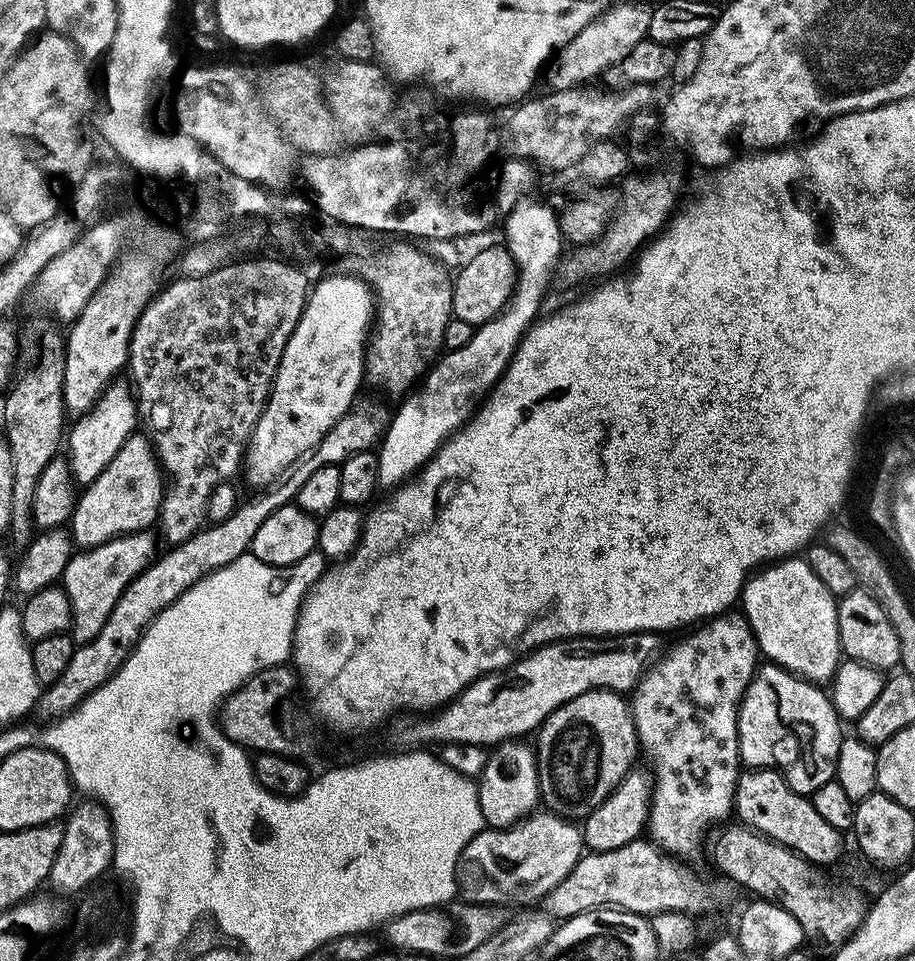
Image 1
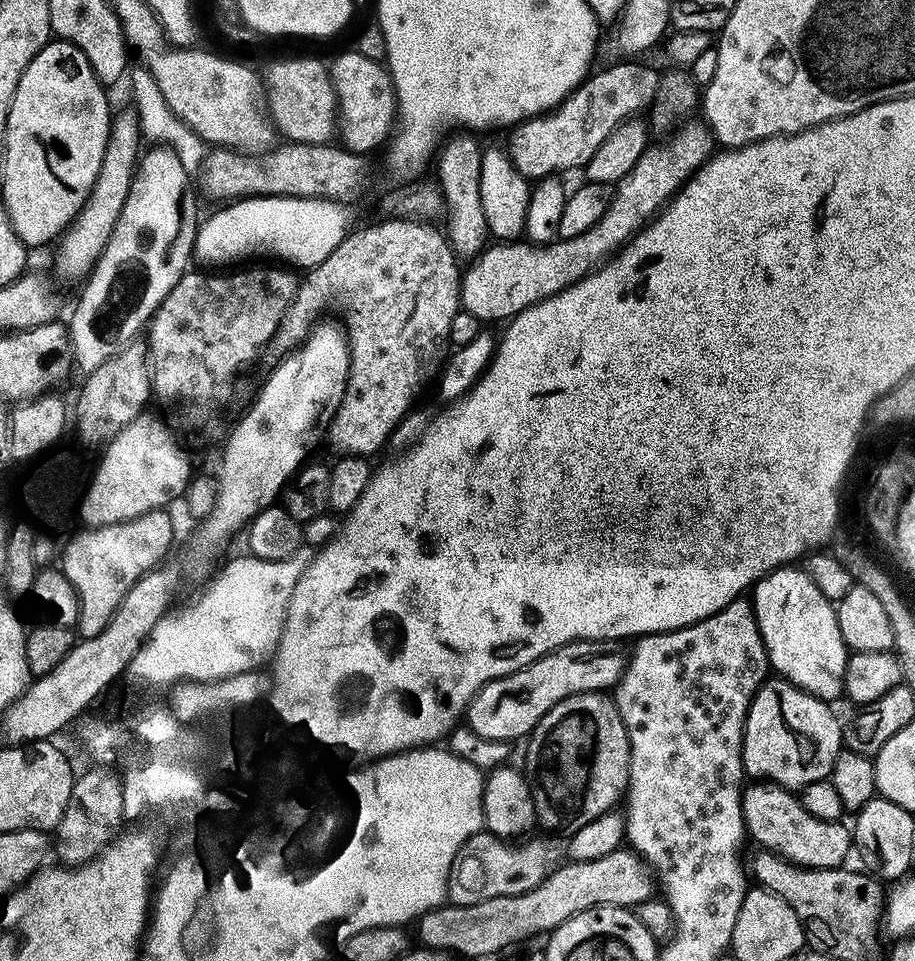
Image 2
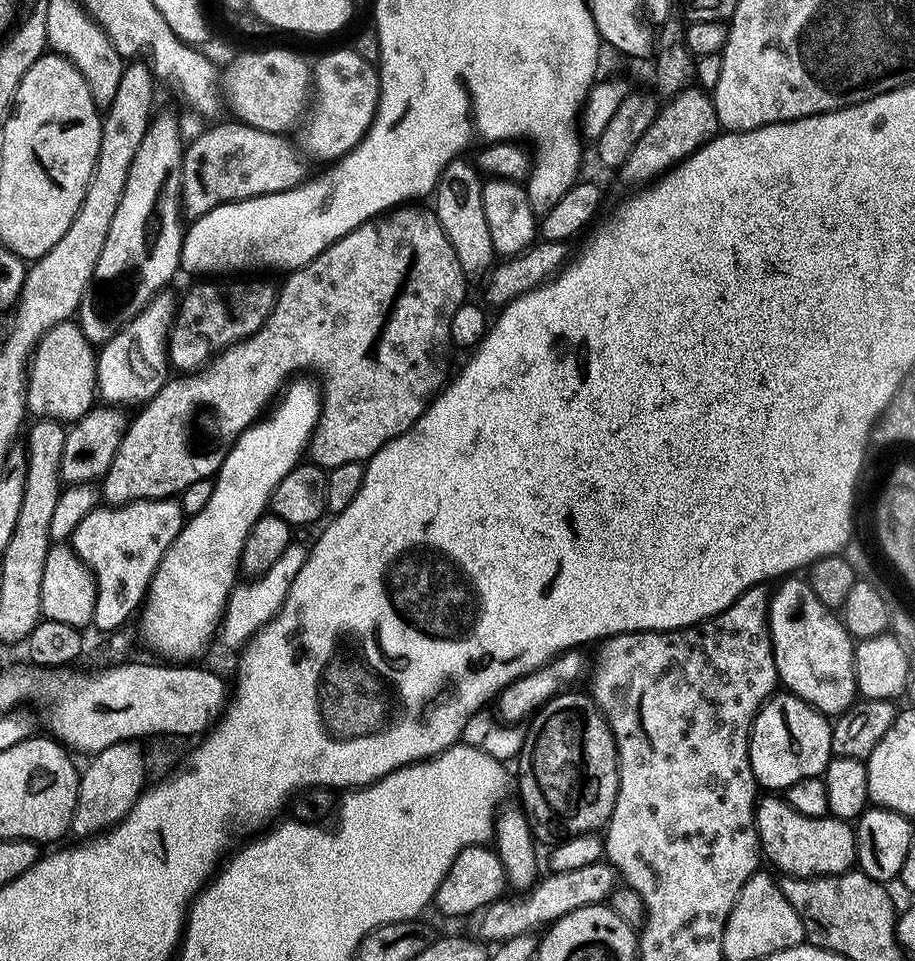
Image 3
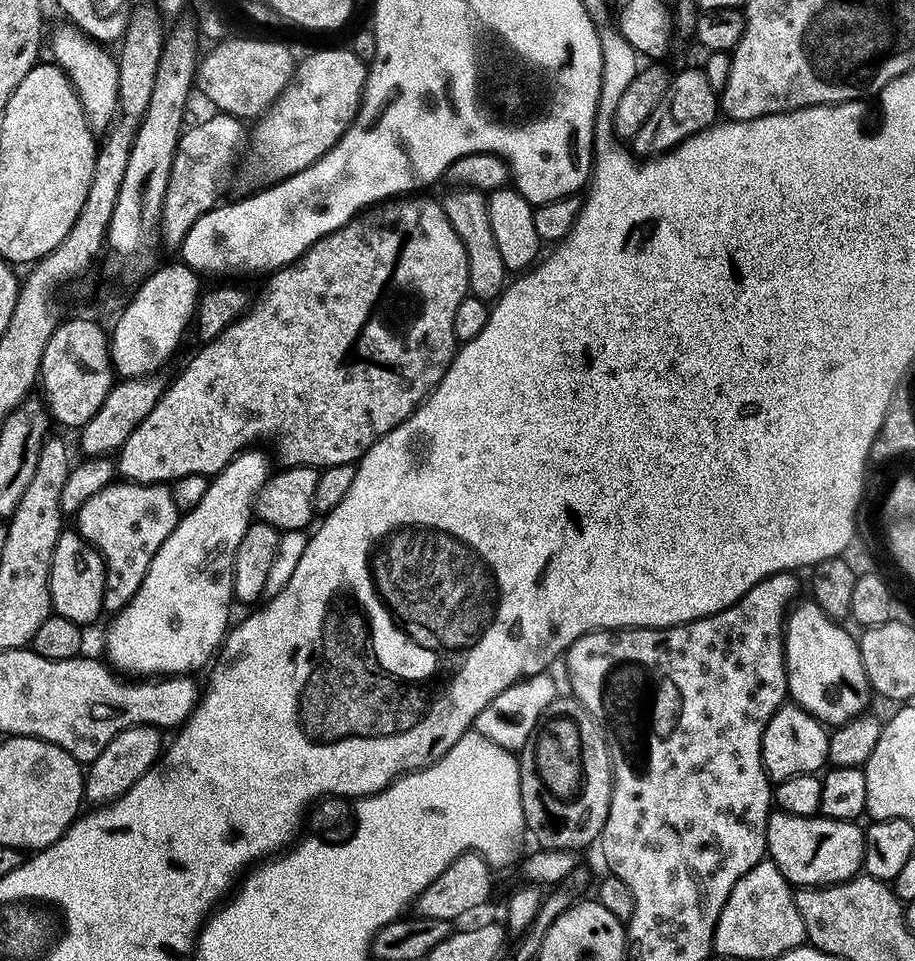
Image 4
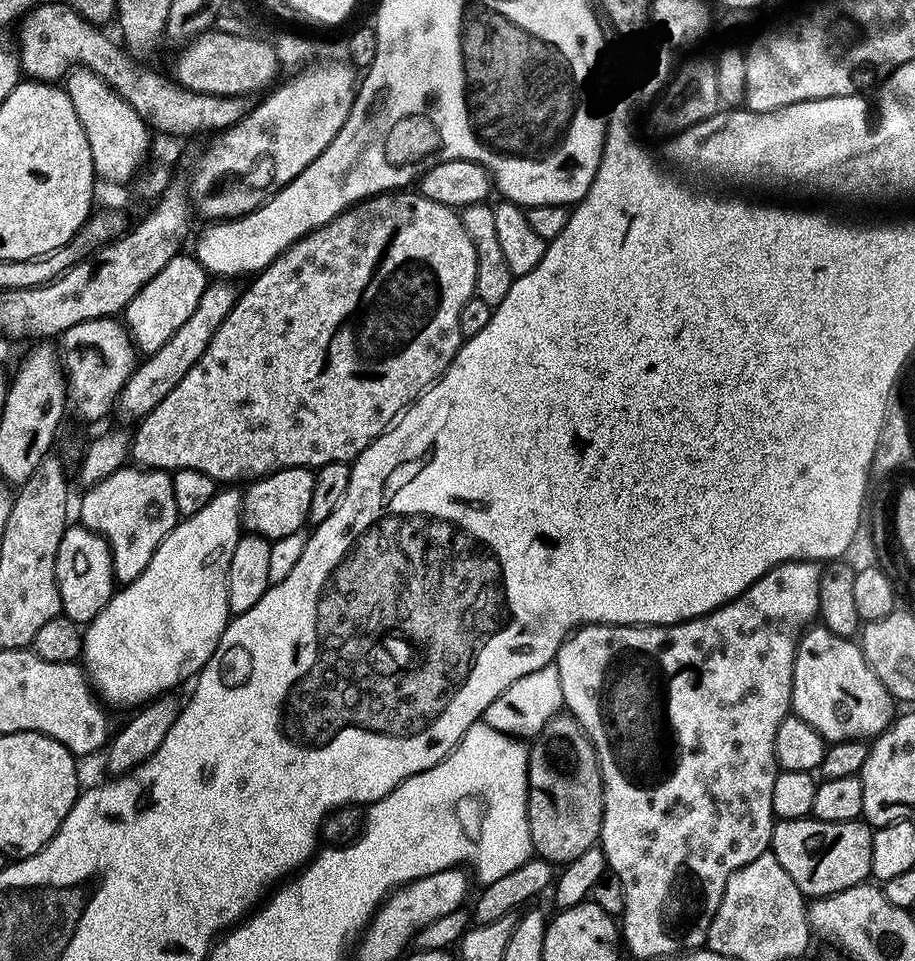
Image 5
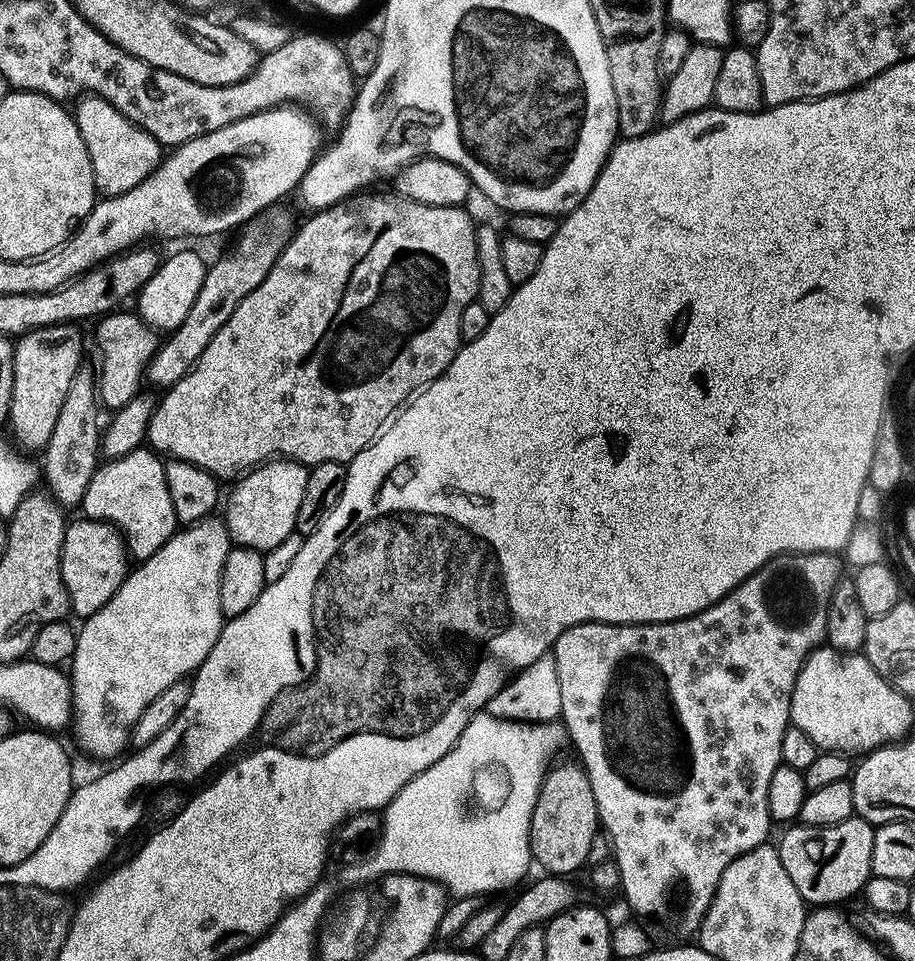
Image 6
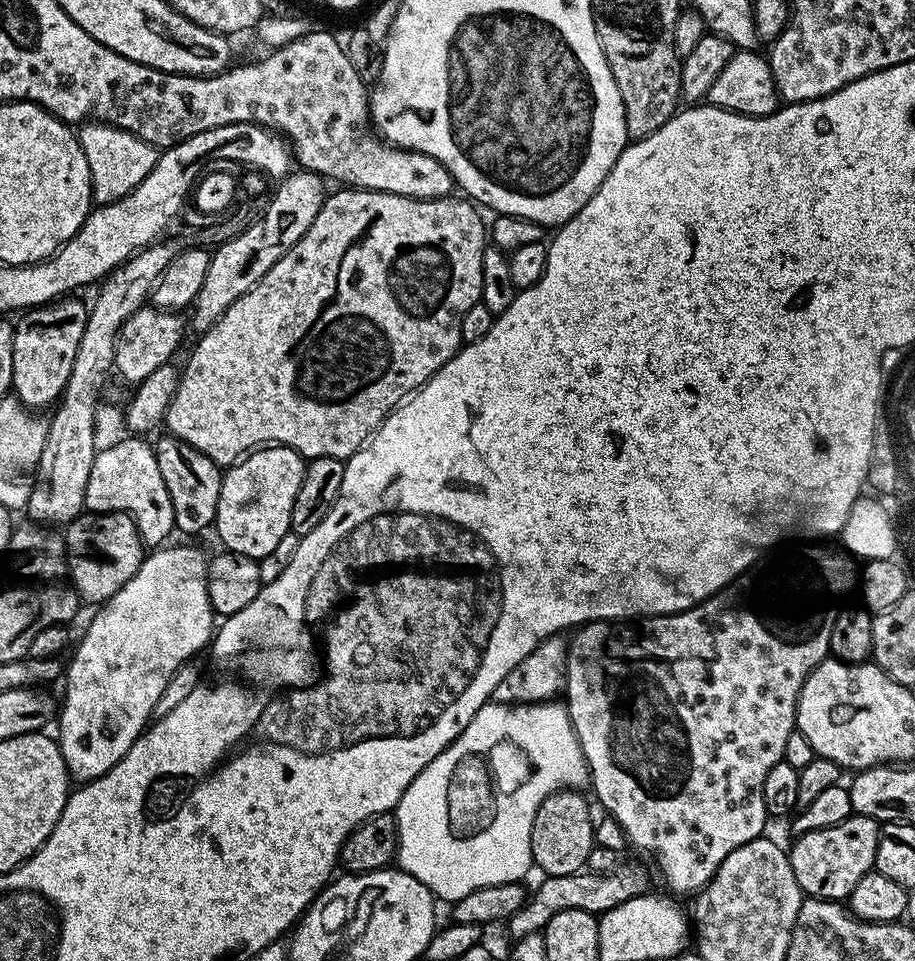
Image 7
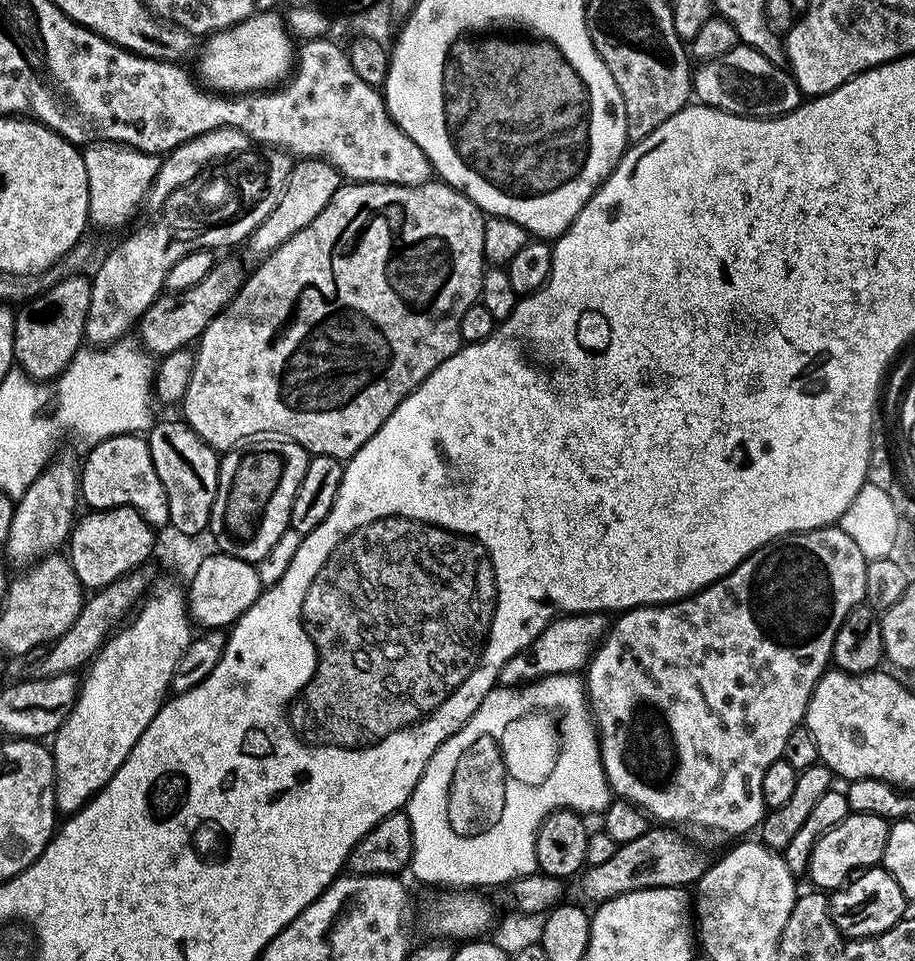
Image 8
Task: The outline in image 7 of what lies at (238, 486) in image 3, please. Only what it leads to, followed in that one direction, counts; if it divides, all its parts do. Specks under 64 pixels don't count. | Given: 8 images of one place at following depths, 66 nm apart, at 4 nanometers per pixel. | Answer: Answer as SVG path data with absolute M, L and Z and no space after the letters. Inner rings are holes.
M160 546L155 550L149 551L145 555L144 561L140 564L140 569L134 574L134 578L130 578L130 582L126 582L126 586L122 586L122 590L118 590L118 594L114 594L111 598L104 601L102 607L97 611L101 612L89 622L88 629L85 630L84 638L77 648L72 661L66 664L66 679L63 681L63 684L65 683L64 704L62 700L58 708L58 721L60 720L58 743L64 764L68 767L68 775L73 781L87 782L98 778L102 774L109 772L118 762L122 762L122 758L126 758L130 746L134 746L134 742L144 732L144 729L149 727L156 711L158 698L162 698L162 690L166 690L166 682L170 682L170 678L174 678L178 666L182 666L187 660L199 657L201 655L199 652L203 648L205 651L213 639L214 624L212 628L212 620L214 621L214 613L212 611L212 603L208 597L209 561L206 559L206 556L204 560L204 552L200 548L168 547Z

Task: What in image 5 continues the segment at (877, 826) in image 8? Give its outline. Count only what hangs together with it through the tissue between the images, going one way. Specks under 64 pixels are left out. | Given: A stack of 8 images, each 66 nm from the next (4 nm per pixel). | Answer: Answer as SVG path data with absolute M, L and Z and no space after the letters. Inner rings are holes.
M815 818L776 820L772 826L770 850L805 897L819 898L858 886L871 877L872 833L873 829L863 819L850 822L822 822Z

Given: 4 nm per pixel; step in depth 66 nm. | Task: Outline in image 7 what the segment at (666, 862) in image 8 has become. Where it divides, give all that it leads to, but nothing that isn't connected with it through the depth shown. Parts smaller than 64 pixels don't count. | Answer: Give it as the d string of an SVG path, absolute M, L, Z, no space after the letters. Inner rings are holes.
M621 863L616 871L606 874L581 870L565 876L544 876L541 881L536 889L531 889L527 902L506 922L513 941L526 938L527 935L543 933L550 918L554 918L554 914L562 914L562 910L586 910L593 914L603 914L622 906L628 899L642 896L650 888L648 872L640 864Z

